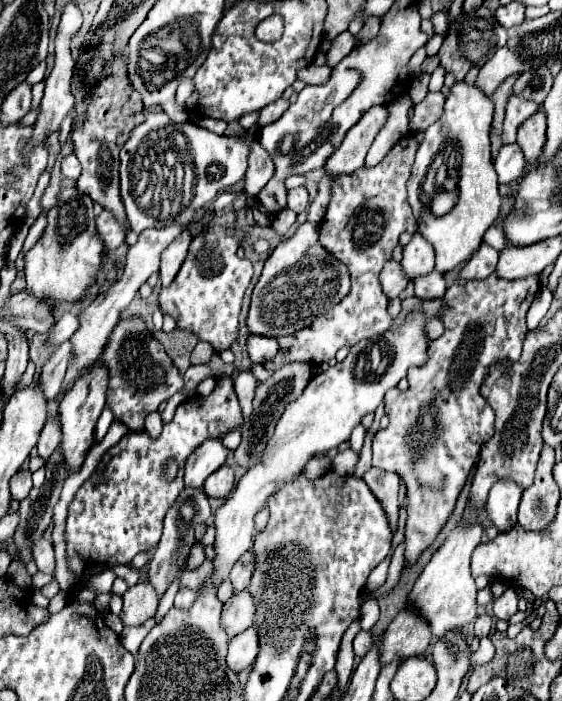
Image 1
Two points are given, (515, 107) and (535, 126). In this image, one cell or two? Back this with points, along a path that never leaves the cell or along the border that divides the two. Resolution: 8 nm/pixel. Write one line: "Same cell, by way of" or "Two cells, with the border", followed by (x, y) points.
Two cells, with the border (516, 143), (519, 126), (527, 118), (533, 116), (541, 106)

